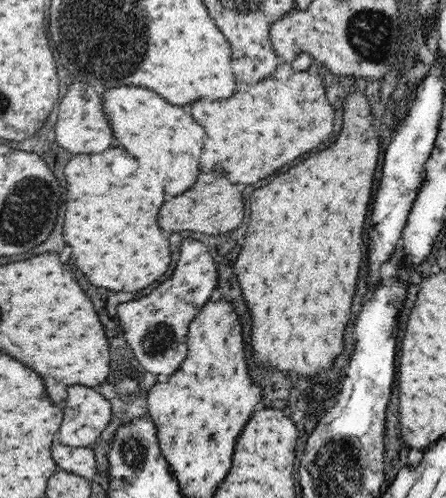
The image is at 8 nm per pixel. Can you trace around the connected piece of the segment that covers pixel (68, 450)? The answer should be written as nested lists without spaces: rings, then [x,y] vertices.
[[[58,442],[52,444],[52,456],[58,469],[90,480],[96,473],[96,457],[91,447],[62,446]]]

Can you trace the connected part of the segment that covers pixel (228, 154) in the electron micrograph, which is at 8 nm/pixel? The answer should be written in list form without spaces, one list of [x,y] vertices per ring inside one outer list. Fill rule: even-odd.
[[[294,71],[292,80],[286,80],[286,82],[280,82],[274,78],[264,78],[258,84],[238,82],[238,92],[230,96],[230,100],[220,100],[220,102],[198,100],[190,104],[190,108],[192,108],[194,120],[206,130],[206,144],[204,144],[200,168],[204,172],[212,172],[216,166],[220,166],[226,172],[228,180],[234,184],[238,182],[254,184],[258,180],[268,178],[284,164],[320,146],[324,140],[332,136],[332,130],[334,130],[334,110],[326,98],[324,86],[318,75],[309,74],[308,71]]]

